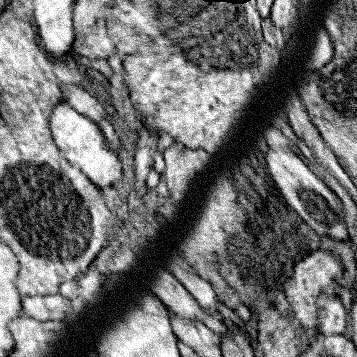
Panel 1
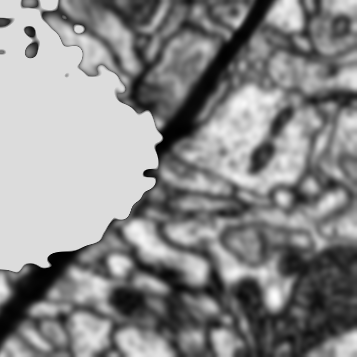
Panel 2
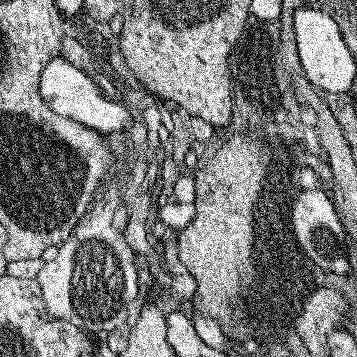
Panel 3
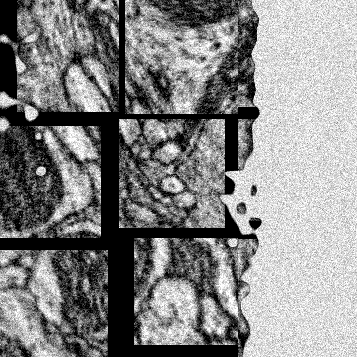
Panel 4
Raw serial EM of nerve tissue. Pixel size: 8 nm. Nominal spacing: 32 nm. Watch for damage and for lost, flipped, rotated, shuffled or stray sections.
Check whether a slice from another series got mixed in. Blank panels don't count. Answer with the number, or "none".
2

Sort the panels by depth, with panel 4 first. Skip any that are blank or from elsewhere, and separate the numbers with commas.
4, 1, 3

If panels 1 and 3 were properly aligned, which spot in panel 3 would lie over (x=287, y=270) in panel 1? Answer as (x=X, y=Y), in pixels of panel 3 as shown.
(x=295, y=305)

